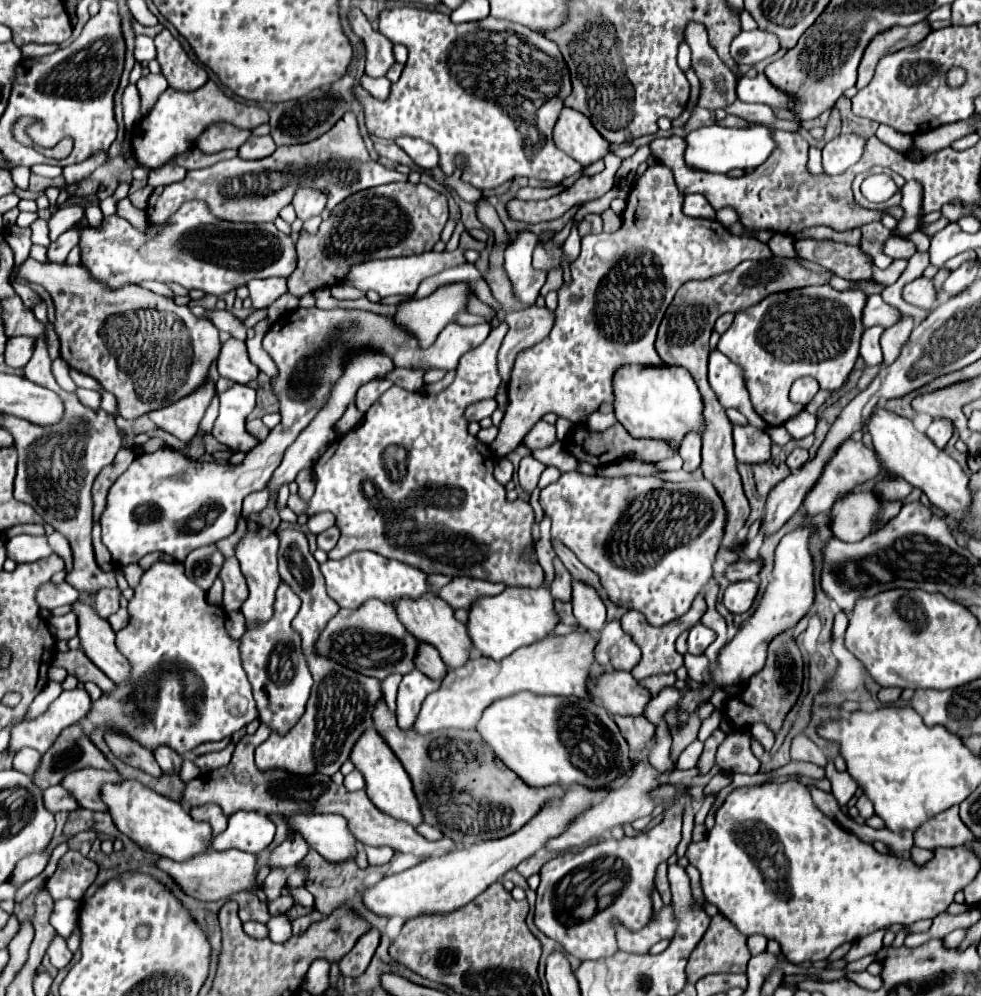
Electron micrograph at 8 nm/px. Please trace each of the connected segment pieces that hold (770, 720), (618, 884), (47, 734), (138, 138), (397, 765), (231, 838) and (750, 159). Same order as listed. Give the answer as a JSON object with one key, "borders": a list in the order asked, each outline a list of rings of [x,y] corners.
{"borders":[[[[791,631],[781,633],[777,639],[769,643],[769,657],[761,673],[753,675],[747,681],[745,691],[741,697],[735,697],[727,701],[723,709],[723,717],[733,723],[733,727],[751,727],[757,721],[767,723],[773,731],[777,731],[783,723],[785,713],[795,705],[799,693],[801,693],[801,681],[803,681],[803,659],[799,653],[799,647],[795,639],[791,637]]],[[[673,803],[665,809],[663,821],[655,825],[651,831],[643,831],[635,837],[605,839],[585,847],[579,853],[565,853],[547,861],[539,871],[541,885],[537,889],[535,925],[547,937],[557,941],[567,955],[573,955],[579,961],[595,961],[615,955],[617,953],[615,921],[619,921],[621,927],[625,927],[627,931],[639,931],[645,927],[645,923],[649,923],[653,915],[651,893],[655,891],[655,873],[659,863],[667,861],[675,853],[681,841],[681,815],[683,815],[683,805]]],[[[75,687],[73,691],[63,691],[43,715],[13,729],[9,747],[13,751],[19,751],[21,747],[33,747],[39,753],[45,753],[65,727],[79,723],[89,713],[89,707],[91,697],[85,689]]],[[[207,81],[203,87],[199,87],[193,93],[185,93],[185,91],[169,87],[159,97],[153,111],[145,119],[141,119],[141,123],[133,131],[133,139],[131,139],[133,153],[137,155],[137,161],[141,167],[157,169],[157,167],[165,165],[171,157],[193,147],[195,145],[193,141],[213,121],[227,121],[227,123],[233,123],[243,129],[255,129],[269,121],[269,113],[263,107],[245,105],[245,103],[239,103],[239,101],[227,97],[213,81]]],[[[371,727],[357,739],[357,743],[351,749],[349,759],[363,773],[365,783],[367,783],[365,791],[367,791],[369,799],[373,799],[373,803],[377,803],[377,807],[381,807],[381,811],[389,811],[389,815],[393,815],[395,819],[407,821],[413,827],[421,823],[421,809],[419,809],[417,797],[413,793],[413,783],[411,783],[409,775],[405,773],[405,769],[401,767],[401,761],[389,749],[385,739],[377,733],[377,729]]],[[[237,811],[229,817],[229,827],[211,843],[215,851],[239,849],[245,853],[261,853],[269,847],[275,835],[275,825],[265,815],[255,811]]],[[[755,125],[749,129],[737,127],[699,127],[685,137],[685,163],[697,171],[709,173],[727,173],[731,169],[755,169],[761,165],[773,151],[775,143],[769,137],[769,129],[763,125]]]]}

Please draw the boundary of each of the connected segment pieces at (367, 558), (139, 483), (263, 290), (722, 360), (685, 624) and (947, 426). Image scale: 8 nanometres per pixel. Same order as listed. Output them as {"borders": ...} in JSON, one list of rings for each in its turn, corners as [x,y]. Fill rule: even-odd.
{"borders":[[[[357,551],[343,557],[341,561],[329,559],[321,565],[321,573],[325,577],[329,597],[335,599],[339,607],[345,607],[345,609],[357,609],[361,603],[365,603],[365,599],[371,599],[371,597],[377,597],[389,603],[397,597],[419,597],[425,591],[431,591],[431,587],[427,585],[425,573],[415,571],[413,567],[405,563],[381,557],[379,553],[373,553],[373,551]]],[[[297,309],[291,315],[275,321],[271,325],[271,329],[267,331],[267,335],[263,337],[263,349],[271,355],[271,359],[275,361],[279,375],[273,379],[273,391],[279,397],[279,413],[281,413],[281,423],[271,429],[269,437],[265,441],[259,443],[257,449],[249,451],[245,461],[241,465],[231,465],[231,463],[219,463],[219,461],[193,461],[183,457],[181,453],[177,453],[171,447],[163,447],[157,449],[155,453],[143,453],[139,457],[135,457],[135,461],[129,465],[129,469],[113,483],[113,487],[109,489],[107,495],[107,505],[105,511],[101,515],[101,541],[103,545],[109,549],[111,559],[115,565],[129,565],[129,563],[137,563],[143,555],[147,553],[167,553],[171,555],[175,561],[185,561],[187,553],[191,553],[197,547],[209,545],[209,543],[217,543],[219,539],[229,537],[235,527],[237,527],[237,517],[241,515],[241,503],[243,499],[253,493],[253,491],[261,491],[267,487],[273,471],[279,467],[285,449],[297,439],[297,435],[307,427],[309,419],[313,419],[313,415],[317,415],[317,411],[325,405],[325,399],[331,391],[333,379],[341,377],[341,369],[343,369],[343,361],[345,355],[349,351],[361,349],[361,347],[377,347],[379,351],[387,353],[397,367],[425,367],[425,369],[455,369],[459,359],[473,351],[475,347],[479,347],[487,335],[489,335],[491,327],[485,325],[471,325],[471,327],[463,327],[457,323],[447,325],[441,335],[437,337],[437,341],[429,347],[429,349],[421,349],[415,341],[415,337],[411,337],[409,333],[401,331],[391,317],[387,315],[375,315],[369,311],[359,311],[359,309]]],[[[269,277],[269,279],[253,279],[247,283],[249,291],[251,291],[251,301],[255,309],[263,309],[269,307],[273,301],[277,301],[283,293],[287,293],[287,279],[277,279],[277,277]]],[[[711,351],[709,355],[709,385],[713,387],[719,403],[725,409],[735,407],[747,417],[749,425],[757,429],[767,427],[765,421],[753,411],[753,405],[749,403],[749,393],[745,391],[745,383],[741,381],[741,367],[731,363],[719,351]]],[[[699,595],[699,597],[693,601],[691,609],[689,609],[681,619],[675,619],[675,621],[663,625],[663,627],[653,627],[653,625],[649,625],[647,619],[645,619],[639,611],[633,611],[633,609],[627,611],[627,613],[621,617],[621,627],[623,627],[625,633],[633,639],[633,643],[639,645],[639,649],[641,649],[641,653],[643,653],[641,661],[639,661],[637,667],[631,671],[631,675],[633,675],[637,681],[641,681],[641,679],[651,677],[651,675],[677,671],[677,669],[683,665],[683,655],[677,653],[675,641],[677,641],[677,637],[679,637],[683,631],[687,631],[687,629],[691,629],[695,623],[699,623],[705,611],[707,611],[707,605],[705,605],[703,595]]],[[[935,419],[929,429],[927,429],[927,437],[939,447],[943,449],[947,445],[947,441],[953,435],[953,421],[951,419]]]]}

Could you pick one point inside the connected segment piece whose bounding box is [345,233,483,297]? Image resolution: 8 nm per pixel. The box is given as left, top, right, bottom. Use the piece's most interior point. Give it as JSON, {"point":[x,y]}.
{"point":[402,275]}

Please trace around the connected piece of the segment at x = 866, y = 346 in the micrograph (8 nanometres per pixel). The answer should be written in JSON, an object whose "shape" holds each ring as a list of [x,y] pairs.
{"shape":[[[875,325],[869,327],[863,337],[861,337],[861,359],[865,361],[865,367],[871,365],[879,365],[883,361],[883,353],[881,353],[881,345],[879,345],[879,337],[885,329]]]}

